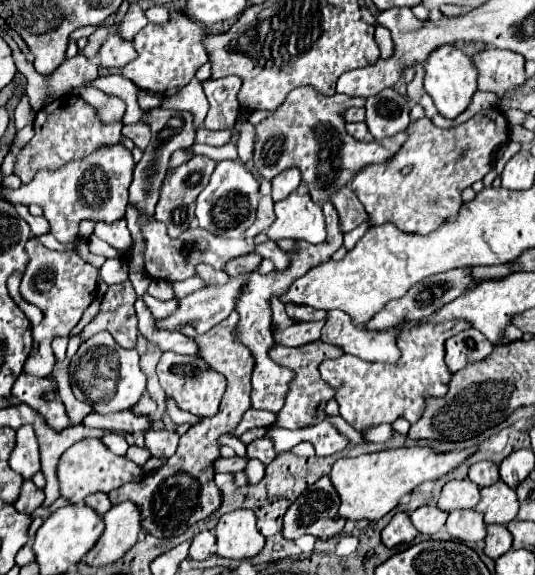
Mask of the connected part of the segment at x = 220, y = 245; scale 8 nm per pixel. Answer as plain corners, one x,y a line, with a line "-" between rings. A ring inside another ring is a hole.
140,215
138,219
142,237
144,237
144,271
152,279
164,279
164,281
182,281
194,275
194,267
198,263
208,263
214,269
222,269
224,263
232,257
246,255
254,251
254,245
248,245
244,239
226,239
226,237
216,237
214,233
208,233
200,227
190,227
186,233
182,233
176,239
170,239
166,233
166,225

